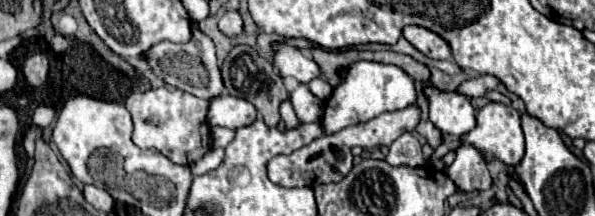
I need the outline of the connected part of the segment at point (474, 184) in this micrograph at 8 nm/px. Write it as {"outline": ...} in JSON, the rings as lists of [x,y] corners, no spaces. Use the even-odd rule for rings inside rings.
{"outline":[[[459,146],[455,162],[445,168],[445,174],[461,190],[467,190],[467,192],[473,192],[473,190],[481,192],[491,188],[493,184],[483,156],[473,146]]]}

